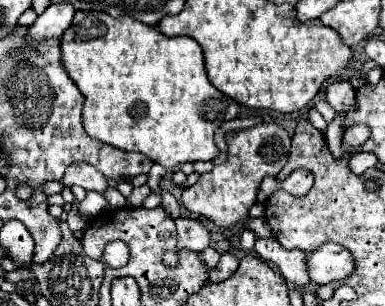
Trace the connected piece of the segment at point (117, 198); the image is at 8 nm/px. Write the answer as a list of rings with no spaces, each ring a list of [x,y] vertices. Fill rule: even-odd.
[[[109,187],[103,195],[105,195],[105,199],[109,201],[109,205],[111,205],[113,209],[121,209],[121,207],[127,205],[127,199],[125,199],[117,189],[113,189],[113,187]]]

